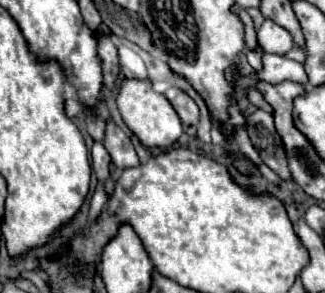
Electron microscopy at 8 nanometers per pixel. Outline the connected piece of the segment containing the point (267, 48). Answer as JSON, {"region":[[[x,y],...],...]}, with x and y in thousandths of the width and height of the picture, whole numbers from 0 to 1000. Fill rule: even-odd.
{"region":[[[815,68],[803,82],[803,96],[791,102],[791,143],[809,177],[834,184],[883,184],[902,164],[895,116],[840,68]]]}

